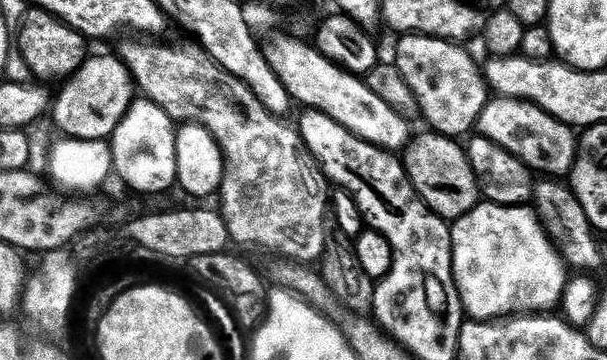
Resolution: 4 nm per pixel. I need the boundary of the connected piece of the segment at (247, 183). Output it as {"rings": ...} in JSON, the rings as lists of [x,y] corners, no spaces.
{"rings":[[[127,40],[117,49],[117,55],[123,61],[123,65],[131,71],[131,78],[135,81],[138,91],[142,93],[148,100],[152,100],[157,106],[161,106],[161,110],[165,110],[165,114],[169,114],[171,119],[183,124],[199,124],[203,128],[209,130],[209,134],[213,134],[213,138],[217,142],[217,146],[223,152],[223,187],[221,189],[221,197],[223,196],[223,208],[221,207],[221,215],[223,221],[227,223],[227,234],[232,241],[235,240],[239,244],[252,244],[255,248],[268,248],[269,251],[275,252],[276,257],[294,260],[300,264],[308,266],[314,265],[322,257],[323,249],[327,247],[327,233],[325,231],[325,223],[323,219],[329,216],[329,192],[327,196],[327,188],[329,189],[329,181],[320,168],[315,156],[308,150],[307,145],[301,142],[301,137],[294,127],[289,128],[287,123],[282,122],[278,117],[271,115],[269,110],[265,110],[265,106],[261,106],[261,102],[253,94],[253,90],[249,90],[249,86],[245,86],[245,82],[241,82],[237,78],[233,78],[233,74],[229,74],[217,63],[209,53],[200,48],[198,43],[191,44],[142,44],[139,40]]]}

